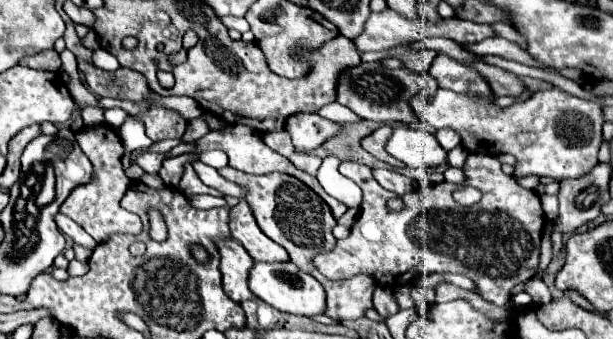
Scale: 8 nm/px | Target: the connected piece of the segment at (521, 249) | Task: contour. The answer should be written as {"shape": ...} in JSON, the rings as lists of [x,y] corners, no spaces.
{"shape":[[[468,155],[462,167],[466,179],[460,185],[472,183],[472,187],[482,191],[482,199],[472,207],[458,205],[452,199],[452,191],[460,185],[444,181],[402,195],[404,209],[390,211],[386,203],[398,195],[382,189],[372,177],[370,167],[342,161],[338,171],[362,189],[364,199],[350,237],[338,241],[330,253],[314,257],[314,265],[322,275],[328,279],[346,279],[366,273],[380,285],[398,287],[408,285],[408,279],[428,273],[458,273],[470,277],[482,289],[484,299],[510,311],[514,309],[510,301],[512,289],[528,281],[538,269],[544,211],[534,191],[520,187],[500,169],[498,157]]]}

